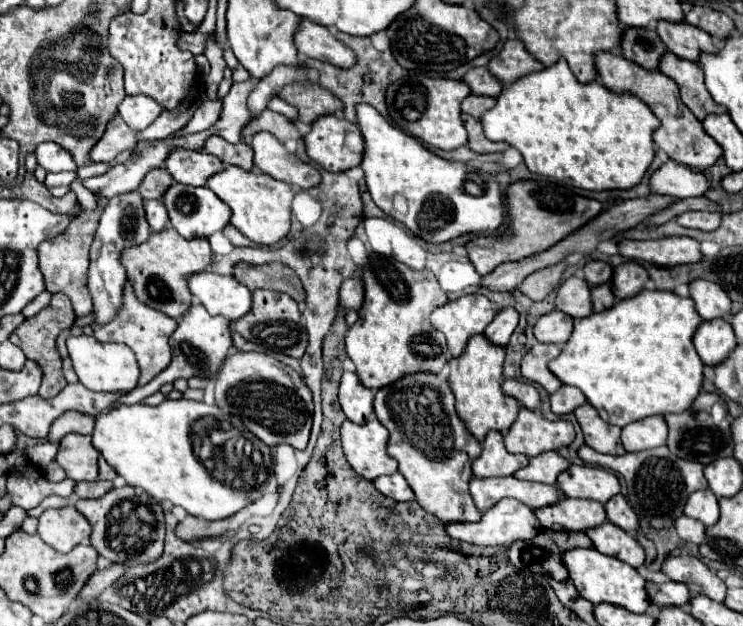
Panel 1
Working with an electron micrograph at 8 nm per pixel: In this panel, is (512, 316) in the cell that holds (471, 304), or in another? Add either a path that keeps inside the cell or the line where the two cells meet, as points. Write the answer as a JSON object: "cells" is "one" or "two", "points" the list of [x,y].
{"cells":"two","points":[[483,334],[483,332],[486,330],[486,327],[494,320],[494,317],[497,315],[497,312]]}

